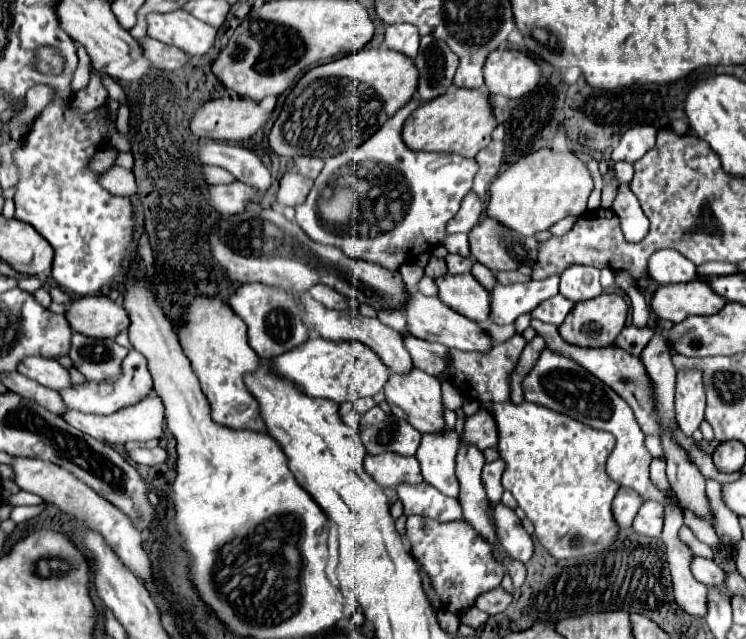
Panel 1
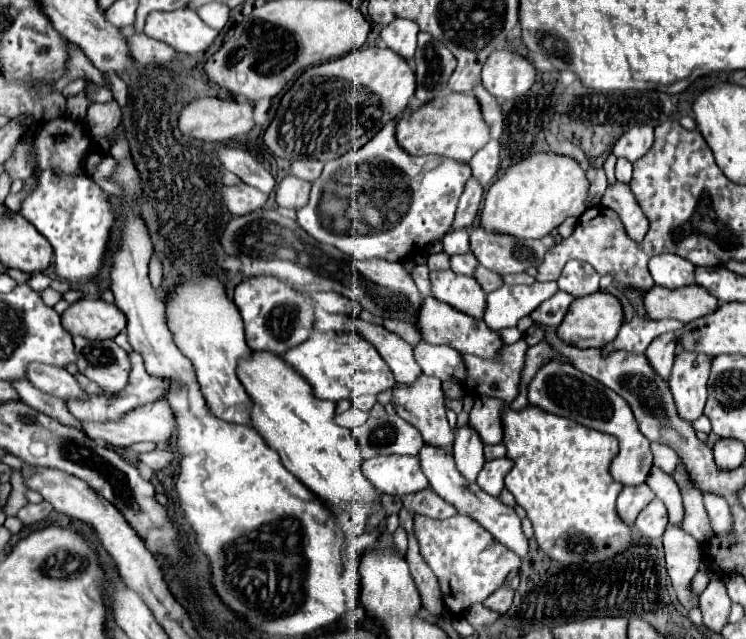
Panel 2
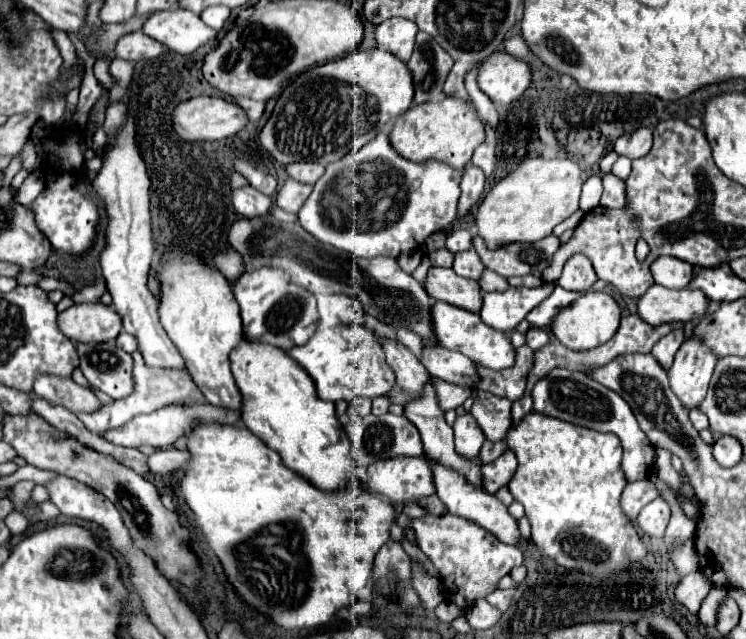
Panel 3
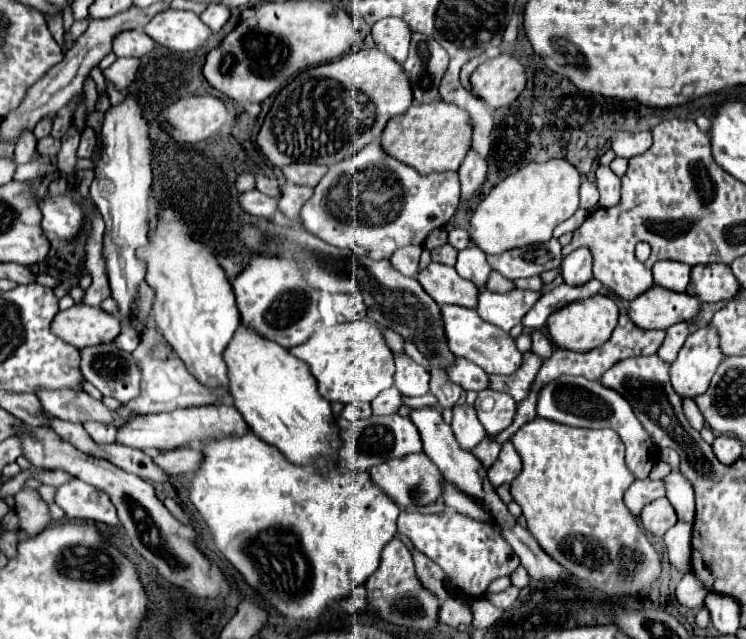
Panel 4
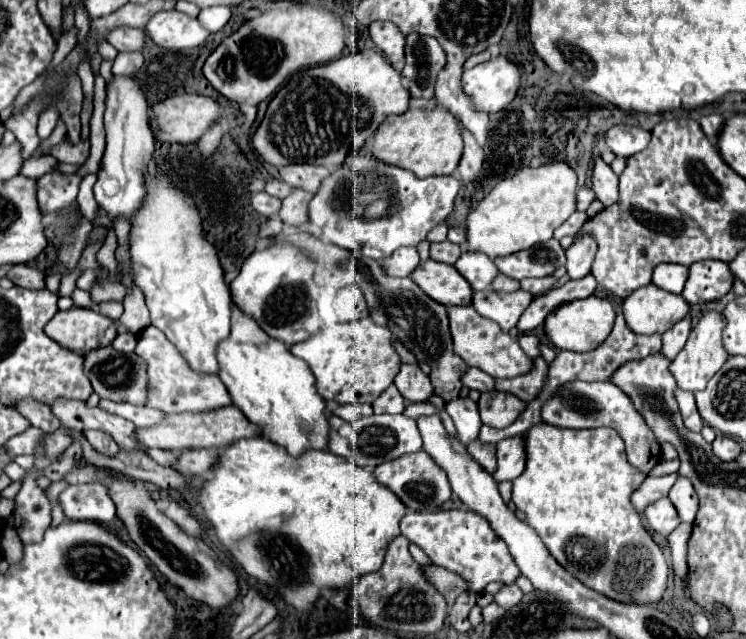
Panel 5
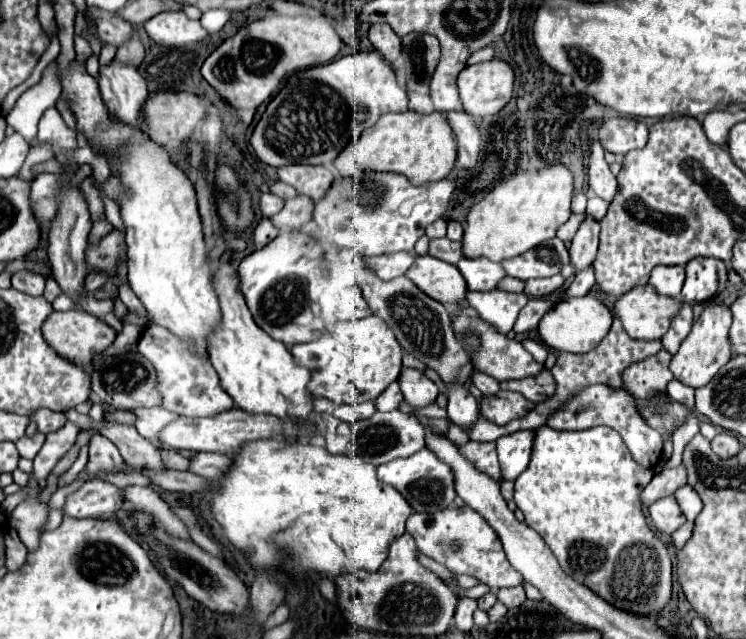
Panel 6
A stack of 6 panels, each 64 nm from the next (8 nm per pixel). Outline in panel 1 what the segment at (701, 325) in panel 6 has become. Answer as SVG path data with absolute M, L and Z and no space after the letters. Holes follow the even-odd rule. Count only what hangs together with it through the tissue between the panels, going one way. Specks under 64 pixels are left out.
M686 370L678 372L676 380L676 420L680 424L682 434L692 436L700 422L704 420L704 386L702 386L702 374L698 370Z

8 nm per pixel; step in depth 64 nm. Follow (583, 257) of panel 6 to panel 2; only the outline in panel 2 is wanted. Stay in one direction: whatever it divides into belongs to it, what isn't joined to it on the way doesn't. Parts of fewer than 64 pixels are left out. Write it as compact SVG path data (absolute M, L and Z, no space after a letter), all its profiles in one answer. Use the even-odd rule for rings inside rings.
M568 262L564 266L560 278L558 278L558 288L562 292L572 294L574 298L582 298L588 294L594 294L600 290L600 274L588 266L588 262Z

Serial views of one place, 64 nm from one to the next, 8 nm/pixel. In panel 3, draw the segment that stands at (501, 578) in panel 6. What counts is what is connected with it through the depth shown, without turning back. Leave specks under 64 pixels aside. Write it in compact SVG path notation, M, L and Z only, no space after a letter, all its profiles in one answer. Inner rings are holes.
M426 514L414 520L406 520L404 516L400 516L398 522L400 526L414 528L418 548L428 556L428 560L434 564L444 582L444 598L462 610L470 608L476 600L482 600L490 592L494 592L498 582L514 566L520 566L524 562L524 556L518 548L500 542L476 522L468 522L466 518L454 514L446 514L440 518Z

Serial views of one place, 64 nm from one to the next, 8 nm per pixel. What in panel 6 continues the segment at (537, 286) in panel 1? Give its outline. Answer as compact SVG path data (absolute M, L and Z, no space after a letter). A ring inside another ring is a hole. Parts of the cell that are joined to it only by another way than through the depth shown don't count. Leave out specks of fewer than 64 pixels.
M502 290L490 292L468 292L468 304L488 322L492 322L502 334L508 334L520 314L520 310L528 302L528 294L510 294Z

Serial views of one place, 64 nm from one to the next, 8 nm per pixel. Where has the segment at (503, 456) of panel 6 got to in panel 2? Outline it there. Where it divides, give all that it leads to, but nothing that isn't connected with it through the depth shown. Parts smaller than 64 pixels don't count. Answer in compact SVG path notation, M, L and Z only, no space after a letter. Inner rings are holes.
M498 458L498 460L486 462L484 470L480 472L480 488L484 492L488 492L490 496L500 496L508 468L512 468L512 462L508 462L508 458Z

